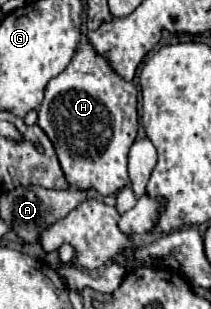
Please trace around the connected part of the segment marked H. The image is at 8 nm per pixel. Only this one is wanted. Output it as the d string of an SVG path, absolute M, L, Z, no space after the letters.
M82 44L68 68L48 82L38 126L52 140L72 188L94 188L108 196L128 184L128 150L138 132L136 88L116 76L90 44Z

